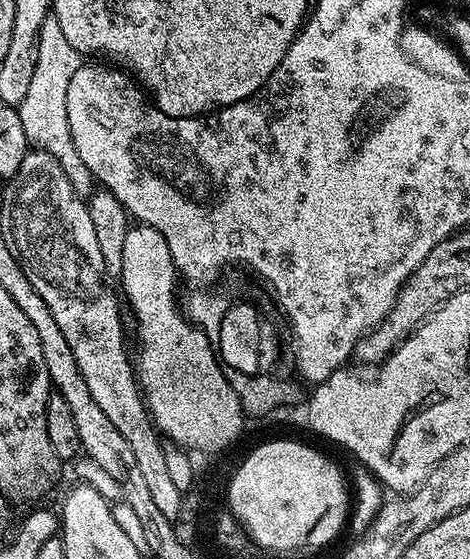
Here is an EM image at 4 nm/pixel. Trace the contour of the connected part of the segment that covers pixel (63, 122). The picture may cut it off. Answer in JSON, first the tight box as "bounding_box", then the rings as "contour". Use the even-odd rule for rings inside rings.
{"bounding_box":[18,16,94,195],"contour":[[[48,16],[42,23],[42,31],[38,35],[38,63],[34,66],[34,76],[30,87],[26,90],[26,99],[18,106],[22,119],[22,131],[26,131],[29,146],[46,151],[58,159],[58,167],[66,171],[66,179],[81,195],[92,192],[94,182],[86,163],[78,159],[78,150],[74,147],[74,139],[70,139],[70,119],[66,119],[66,90],[70,88],[70,79],[74,79],[74,71],[82,63],[82,54],[66,39],[58,19]]]}

